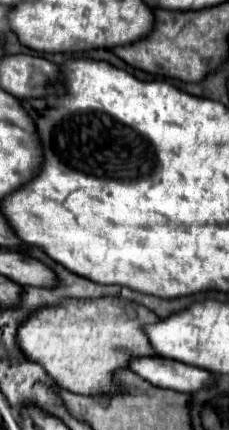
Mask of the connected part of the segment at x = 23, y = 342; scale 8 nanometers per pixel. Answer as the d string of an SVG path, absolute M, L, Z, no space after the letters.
M126 299L66 301L60 307L44 309L26 319L18 331L18 347L30 361L40 363L62 389L98 395L100 391L112 391L112 371L128 369L128 363L136 357L158 355L144 331L146 325L158 321L158 315Z

